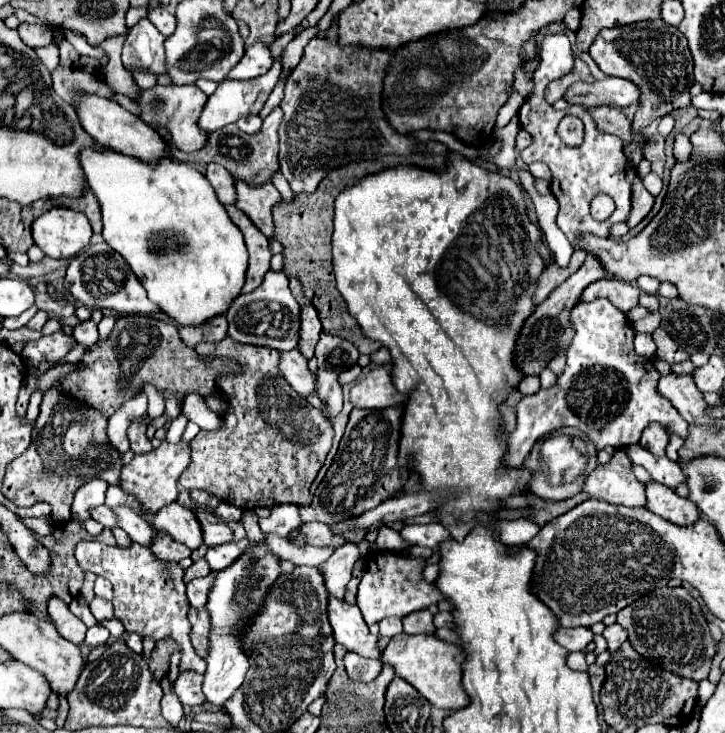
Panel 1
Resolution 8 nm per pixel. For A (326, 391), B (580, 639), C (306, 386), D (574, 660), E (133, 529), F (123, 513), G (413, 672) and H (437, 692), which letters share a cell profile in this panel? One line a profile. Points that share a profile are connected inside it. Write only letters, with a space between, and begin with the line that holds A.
A
B
C
D
E F
G H

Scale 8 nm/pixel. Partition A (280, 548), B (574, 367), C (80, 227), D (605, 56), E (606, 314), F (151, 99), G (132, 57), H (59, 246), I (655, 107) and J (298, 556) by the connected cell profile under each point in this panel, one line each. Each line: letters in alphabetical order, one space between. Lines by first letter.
A J
B E
C H
D I
F
G

